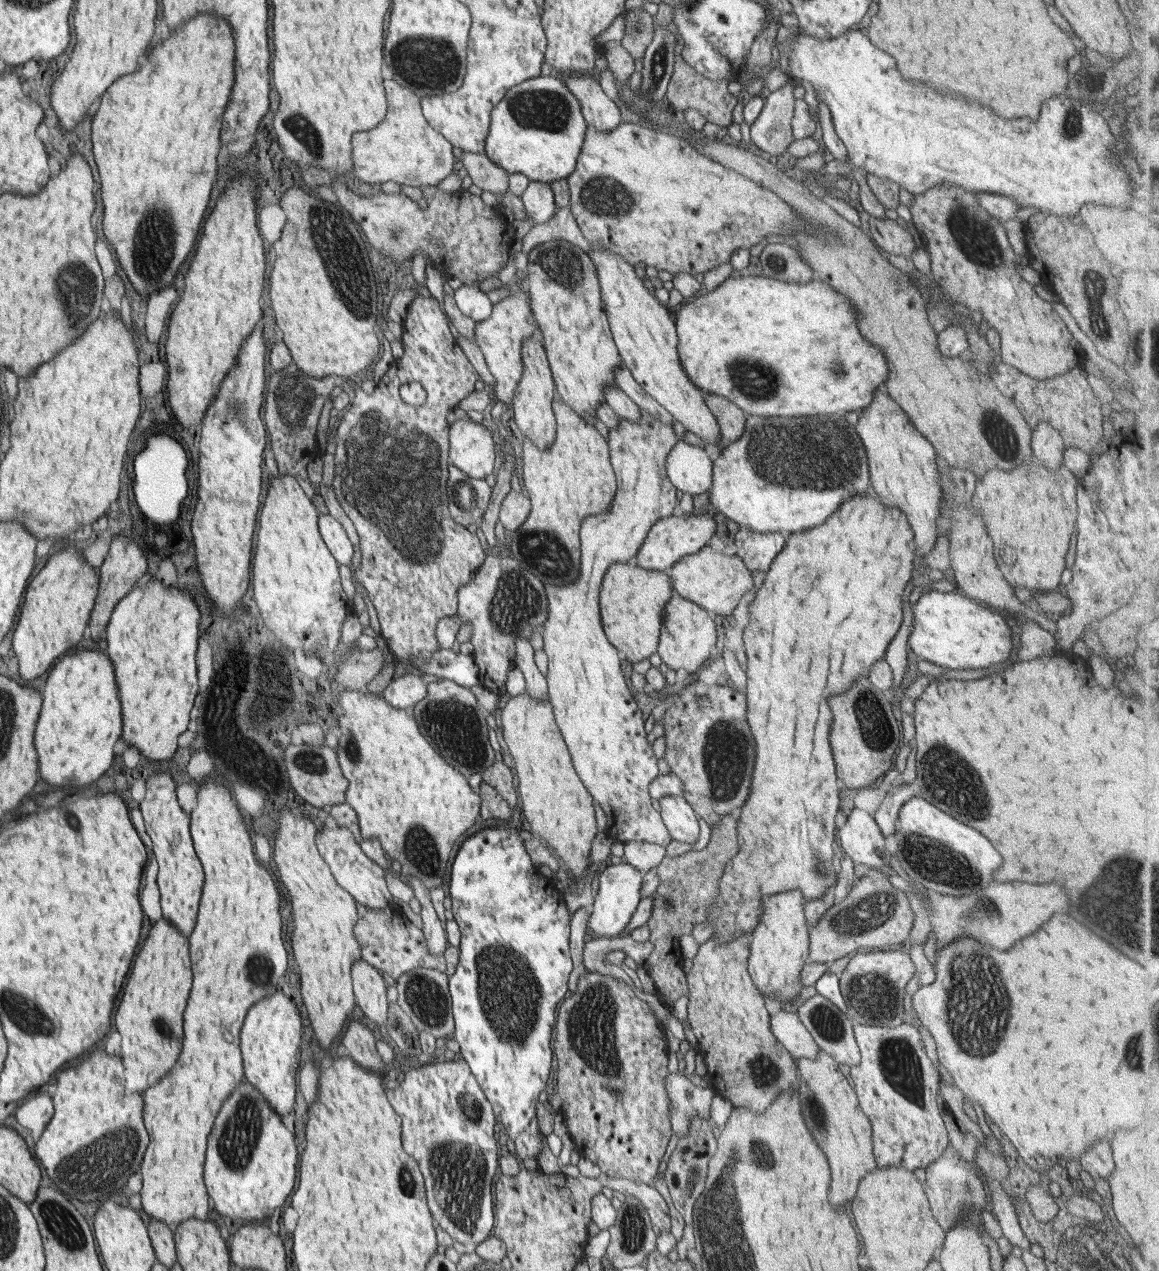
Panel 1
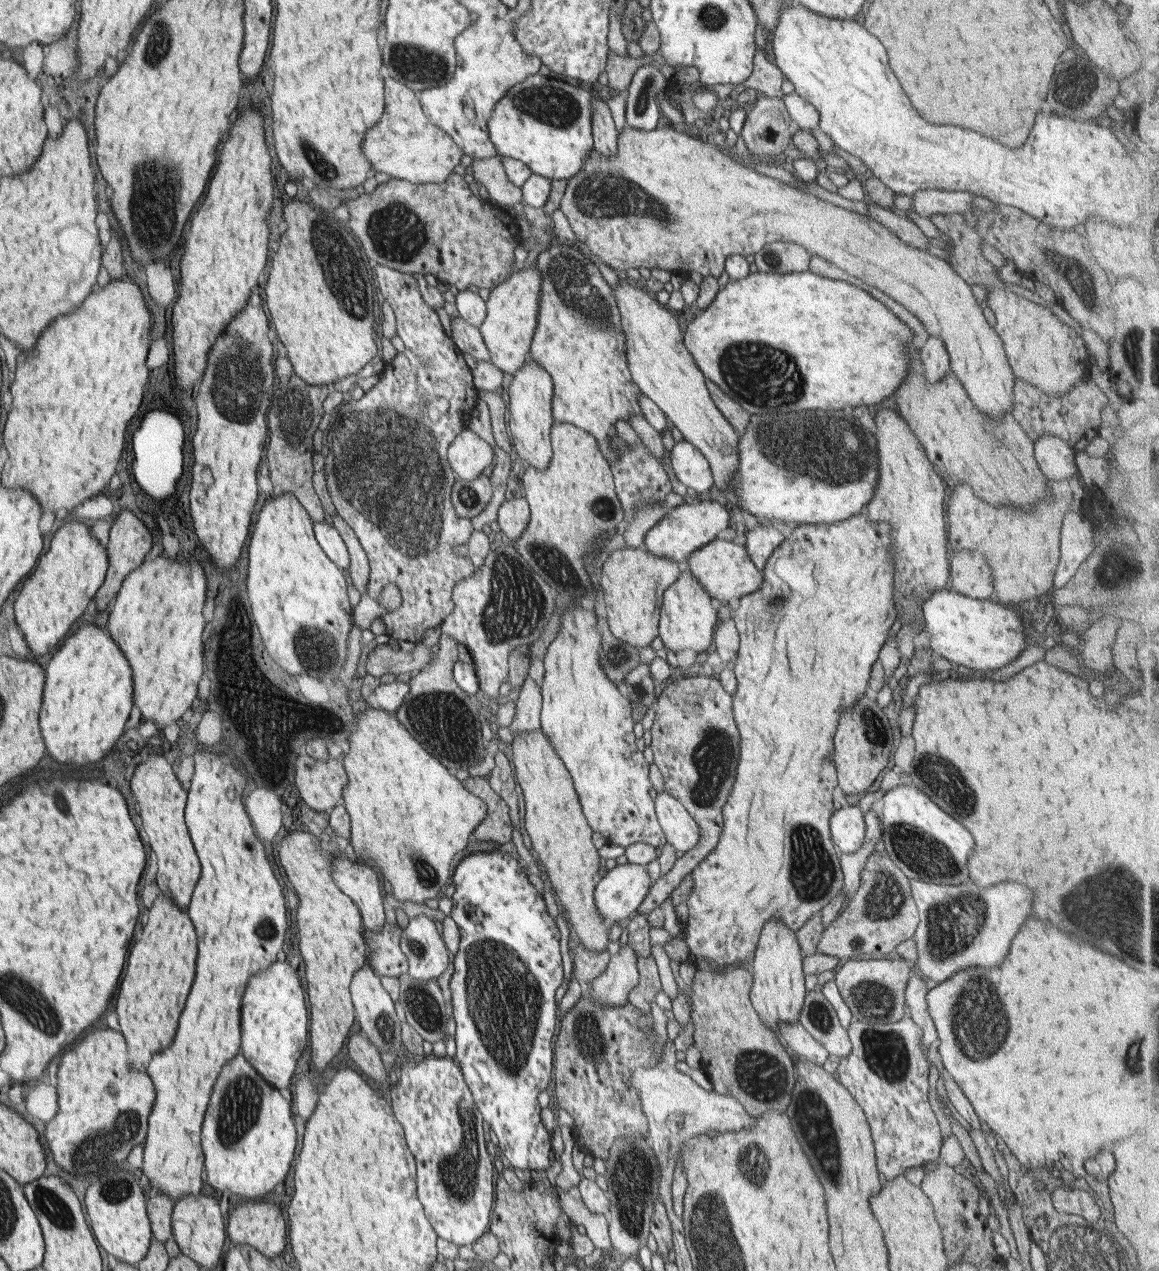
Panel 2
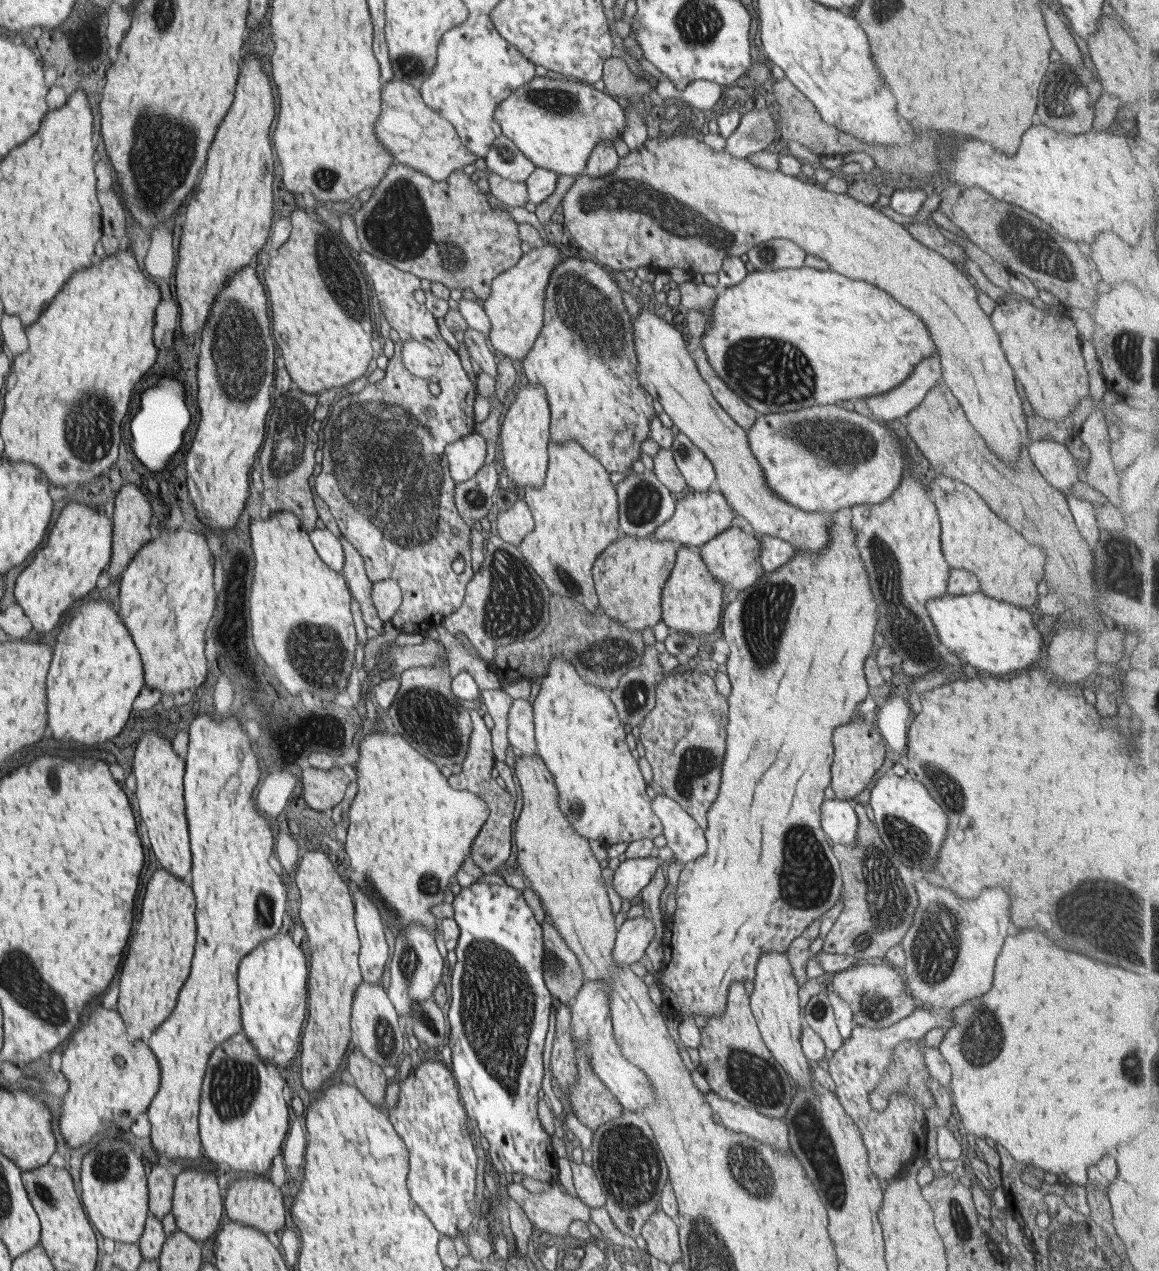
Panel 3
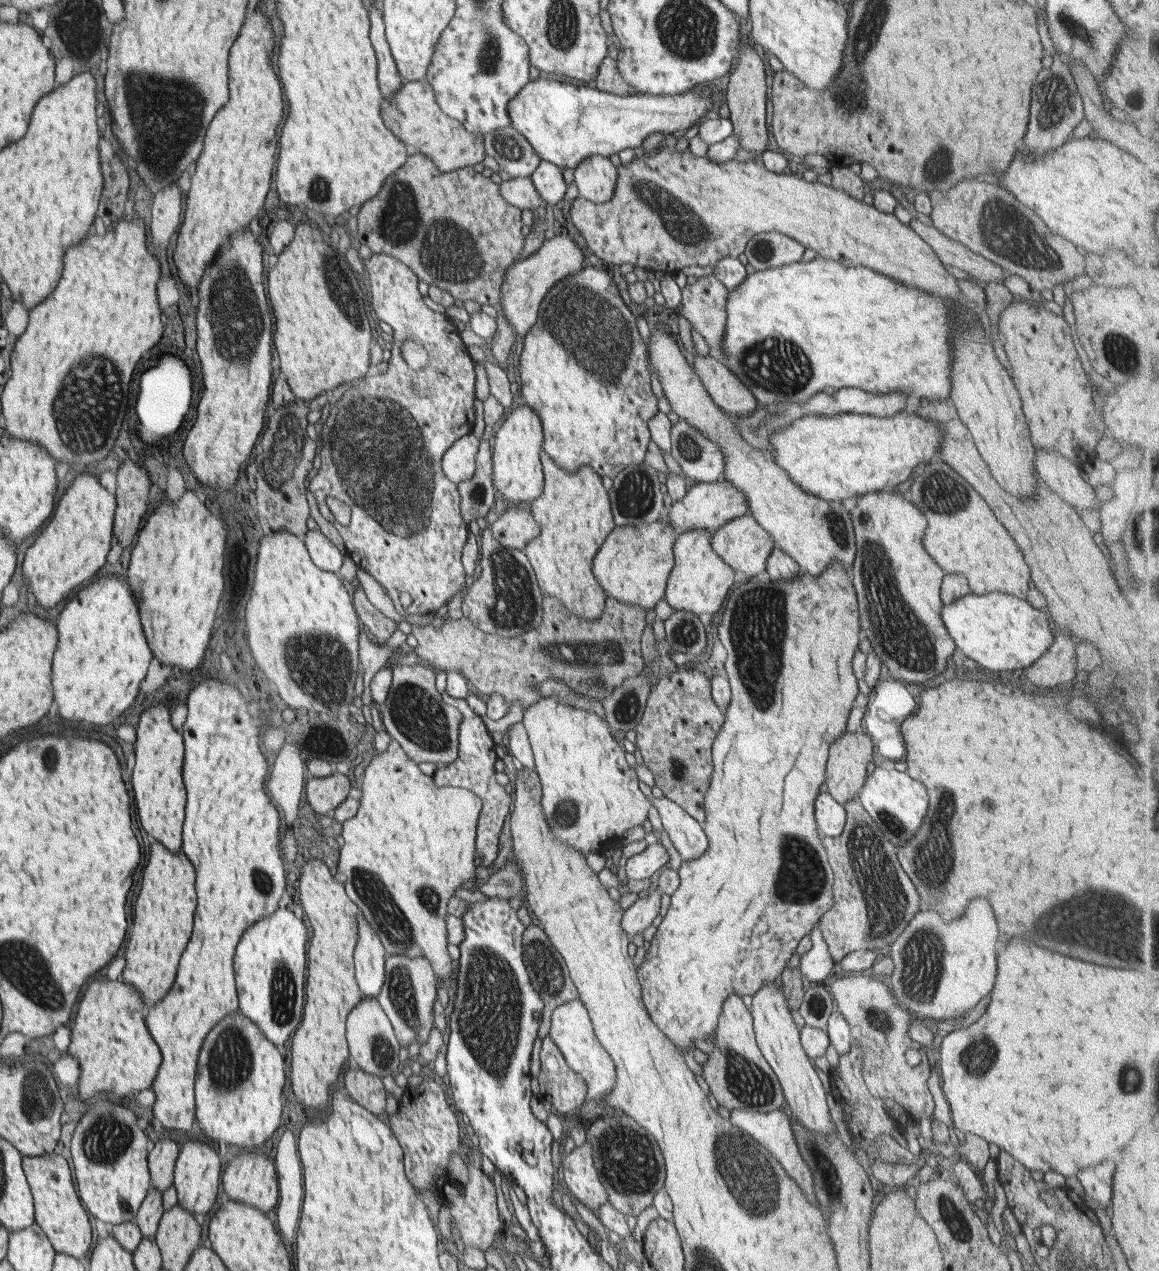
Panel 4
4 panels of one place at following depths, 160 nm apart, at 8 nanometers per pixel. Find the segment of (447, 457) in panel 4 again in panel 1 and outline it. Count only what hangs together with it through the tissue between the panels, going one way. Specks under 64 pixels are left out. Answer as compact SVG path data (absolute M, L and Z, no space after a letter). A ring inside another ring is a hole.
M456 420L449 426L449 462L470 478L490 476L496 464L493 434L482 423Z

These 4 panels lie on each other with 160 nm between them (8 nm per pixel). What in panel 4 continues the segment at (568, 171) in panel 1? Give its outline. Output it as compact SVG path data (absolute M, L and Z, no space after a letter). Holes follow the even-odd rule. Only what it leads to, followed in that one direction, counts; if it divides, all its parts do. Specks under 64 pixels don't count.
M542 78L525 85L510 102L508 102L508 117L511 126L528 140L532 149L541 160L552 163L562 168L576 168L588 156L602 156L609 158L613 154L619 154L625 149L638 150L642 142L650 134L663 133L677 134L688 131L698 124L698 120L707 115L713 108L711 89L706 85L706 91L695 92L694 88L688 93L676 95L650 95L627 91L622 95L606 93L596 88L589 88L582 82L580 86L574 84L562 84L553 80Z

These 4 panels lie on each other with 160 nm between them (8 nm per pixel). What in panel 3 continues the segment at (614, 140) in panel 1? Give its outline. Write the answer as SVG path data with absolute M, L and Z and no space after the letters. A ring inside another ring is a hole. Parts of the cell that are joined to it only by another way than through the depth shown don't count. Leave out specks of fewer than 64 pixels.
M681 132L663 134L659 137L646 139L646 142L640 146L640 149L630 152L619 161L620 165L616 170L608 173L604 177L593 179L590 175L583 173L577 175L571 189L566 192L561 205L564 214L565 224L570 231L570 235L575 238L575 242L580 246L582 252L587 256L594 255L598 260L608 267L615 270L630 270L647 266L654 270L670 269L672 267L682 268L686 271L700 272L700 274L716 274L721 271L723 260L727 256L740 256L752 250L757 244L772 240L774 238L784 238L796 243L808 255L818 256L829 264L829 268L837 273L843 274L854 280L863 280L868 284L873 284L882 290L885 290L896 302L909 308L930 330L932 340L940 360L942 368L942 378L952 391L952 394L960 401L972 426L980 433L980 436L988 443L992 452L1007 465L1013 467L1017 456L1022 447L1031 444L1032 440L1026 428L1026 405L1022 406L1024 398L1018 394L1018 383L1015 380L1015 370L1008 362L1007 356L1001 347L1001 340L997 330L993 327L991 317L984 313L984 310L978 305L977 286L968 281L966 274L962 272L954 263L950 262L945 256L919 243L912 235L906 231L902 225L894 220L887 218L884 213L878 211L872 205L860 203L853 198L848 198L845 194L834 194L826 190L823 186L814 184L808 179L802 177L792 177L782 173L780 170L768 171L766 169L753 166L747 158L735 158L728 152L717 152L709 148L702 141L701 137L690 137Z

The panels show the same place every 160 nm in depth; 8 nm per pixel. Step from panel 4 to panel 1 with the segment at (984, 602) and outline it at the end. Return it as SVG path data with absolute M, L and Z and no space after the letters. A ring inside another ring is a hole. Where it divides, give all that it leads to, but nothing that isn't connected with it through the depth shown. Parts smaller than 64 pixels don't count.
M936 590L926 592L921 597L918 596L916 602L912 602L912 607L914 628L908 638L908 647L910 646L909 650L924 660L950 670L974 670L1004 662L1012 652L1012 631L1006 620L998 614L998 610L980 604L957 590L952 593Z

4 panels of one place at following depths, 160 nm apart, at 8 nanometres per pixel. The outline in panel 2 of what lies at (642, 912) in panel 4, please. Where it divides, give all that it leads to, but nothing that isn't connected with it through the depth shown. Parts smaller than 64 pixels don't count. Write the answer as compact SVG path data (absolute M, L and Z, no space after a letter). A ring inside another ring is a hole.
M627 943L618 955L611 956L606 970L586 986L590 990L588 997L605 1007L628 1002L629 992L639 983L639 961L636 951ZM668 1047L665 1051L662 1064L650 1069L632 1069L630 1086L638 1090L640 1104L648 1120L650 1138L654 1142L654 1152L658 1156L658 1164L672 1164L678 1156L682 1142L690 1140L693 1136L705 1134L710 1130L723 1133L728 1130L748 1128L756 1122L750 1117L734 1097L724 1096L714 1090L708 1092L701 1088L686 1074L676 1069L676 1050Z

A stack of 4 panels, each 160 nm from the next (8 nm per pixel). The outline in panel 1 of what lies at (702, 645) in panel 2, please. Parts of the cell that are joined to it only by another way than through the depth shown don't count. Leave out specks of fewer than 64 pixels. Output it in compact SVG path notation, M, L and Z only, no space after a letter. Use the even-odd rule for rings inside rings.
M676 593L670 598L664 612L657 652L669 669L677 671L684 668L690 677L696 677L700 665L704 664L707 658L712 659L715 656L717 632L714 616Z

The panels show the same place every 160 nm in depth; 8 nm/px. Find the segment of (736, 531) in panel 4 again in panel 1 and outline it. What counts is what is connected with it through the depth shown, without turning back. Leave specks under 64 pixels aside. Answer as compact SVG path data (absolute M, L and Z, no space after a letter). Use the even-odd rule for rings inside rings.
M708 545L696 554L683 557L666 574L672 579L674 593L692 601L713 616L732 614L744 594L754 587L752 572L744 565L740 557L715 551Z

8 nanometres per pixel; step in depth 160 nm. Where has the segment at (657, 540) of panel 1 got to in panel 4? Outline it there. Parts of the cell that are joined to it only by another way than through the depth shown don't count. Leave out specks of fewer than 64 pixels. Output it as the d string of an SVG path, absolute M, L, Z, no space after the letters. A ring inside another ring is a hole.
M722 478L716 482L690 483L686 494L680 500L673 501L671 509L665 515L669 524L680 534L693 528L705 528L714 533L728 521L747 513L748 505L743 492Z

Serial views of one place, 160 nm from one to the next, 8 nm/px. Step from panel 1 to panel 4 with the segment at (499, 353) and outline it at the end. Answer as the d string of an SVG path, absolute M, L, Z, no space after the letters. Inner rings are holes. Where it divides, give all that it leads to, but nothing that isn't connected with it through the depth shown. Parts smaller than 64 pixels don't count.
M564 232L552 239L546 239L536 252L506 270L500 289L499 306L516 335L526 336L526 333L537 323L541 301L548 290L561 278L579 273L585 266L583 260L584 255L578 245Z

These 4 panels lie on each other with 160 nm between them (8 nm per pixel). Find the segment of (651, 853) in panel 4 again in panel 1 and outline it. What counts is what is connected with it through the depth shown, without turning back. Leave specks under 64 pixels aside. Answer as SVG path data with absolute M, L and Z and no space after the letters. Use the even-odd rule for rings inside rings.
M620 863L608 865L598 876L599 888L589 918L590 930L594 934L604 936L604 938L613 938L626 928L641 901L640 888L643 874L631 864Z

